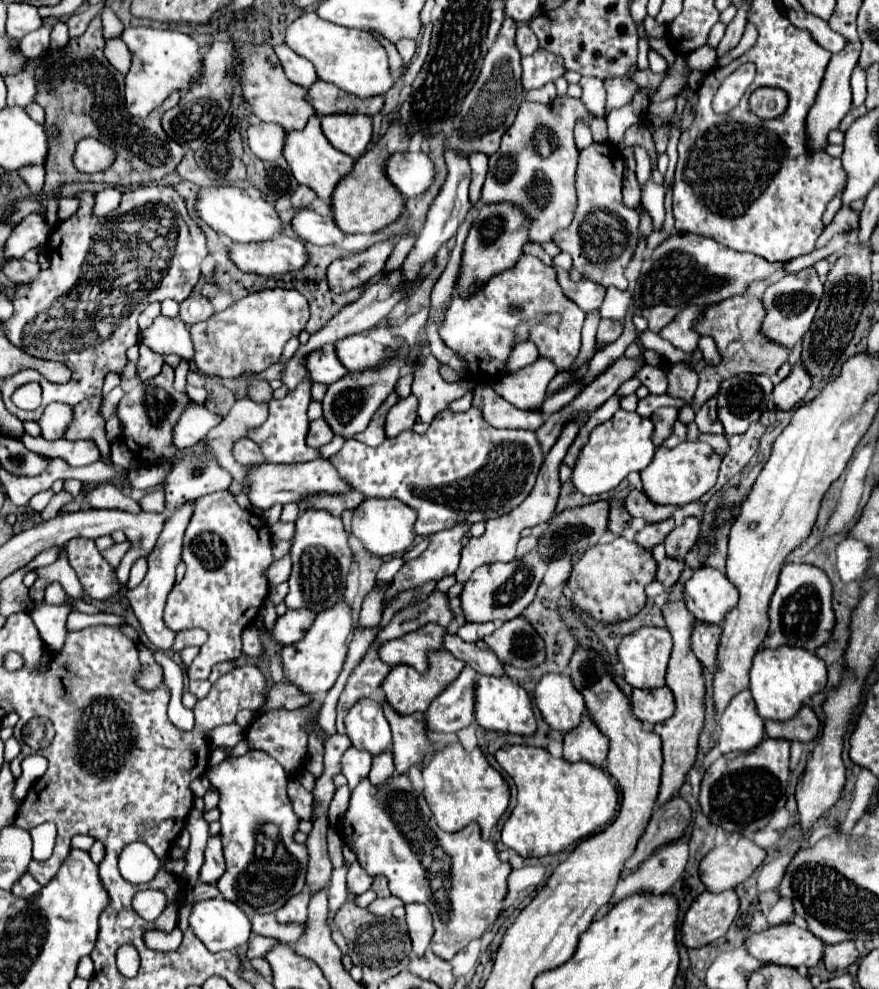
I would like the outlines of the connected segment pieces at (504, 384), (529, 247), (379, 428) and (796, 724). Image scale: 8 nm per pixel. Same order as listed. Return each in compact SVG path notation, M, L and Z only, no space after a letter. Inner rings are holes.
M537 359L533 365L519 369L519 373L505 373L493 381L493 389L519 409L541 411L545 401L545 389L557 375L555 365L549 359Z
M527 243L525 249L523 249L523 253L525 253L525 255L535 255L535 257L539 257L539 259L541 259L545 265L549 265L549 267L553 265L553 257L549 257L549 255L541 249L541 245L537 245L537 243Z
M391 393L385 401L383 401L383 405L379 407L379 411L373 415L373 421L369 423L369 427L365 429L365 433L357 433L357 441L363 441L363 443L367 443L367 445L371 445L371 447L375 447L375 445L379 445L383 439L385 439L385 415L387 415L387 411L395 405L399 401L399 397L397 397L397 393Z
M803 705L803 709L797 713L797 717L791 717L791 721L765 721L765 733L767 737L781 737L781 739L797 739L797 741L811 741L819 733L819 719L813 713L811 707Z

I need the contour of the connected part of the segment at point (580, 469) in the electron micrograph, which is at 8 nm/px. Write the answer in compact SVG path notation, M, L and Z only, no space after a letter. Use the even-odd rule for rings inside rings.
M619 409L609 421L593 429L587 445L581 449L577 457L571 483L583 495L601 495L615 489L631 471L641 471L651 463L655 453L655 445L651 443L651 433L653 433L651 419L643 419L637 413L627 413Z

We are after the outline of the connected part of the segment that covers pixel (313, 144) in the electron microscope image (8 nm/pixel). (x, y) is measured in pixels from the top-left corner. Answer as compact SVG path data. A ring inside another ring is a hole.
M313 115L309 117L305 129L301 131L287 131L285 133L285 145L283 145L283 157L285 161L289 163L291 171L293 171L293 177L301 183L301 185L307 185L311 189L315 189L317 197L321 197L327 205L329 199L331 199L331 193L333 193L333 187L337 185L337 181L347 175L351 169L353 169L353 163L355 159L353 157L347 157L345 153L333 149L333 145L329 145L327 137L323 135L321 131L321 117L319 115Z

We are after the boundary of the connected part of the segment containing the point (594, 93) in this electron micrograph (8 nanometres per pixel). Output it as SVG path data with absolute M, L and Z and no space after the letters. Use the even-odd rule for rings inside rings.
M583 77L579 81L583 95L581 101L589 107L589 111L595 117L605 119L605 89L603 89L603 81L601 79L591 79L591 77Z

